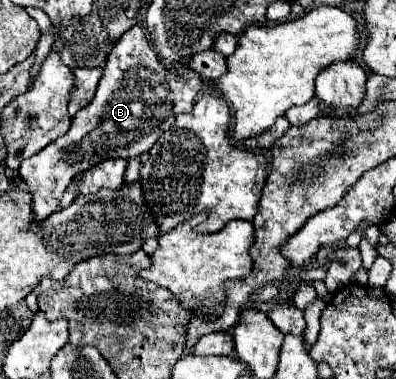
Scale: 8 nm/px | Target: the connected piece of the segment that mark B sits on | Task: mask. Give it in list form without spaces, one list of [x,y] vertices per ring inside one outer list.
[[[140,26],[122,34],[102,72],[90,106],[74,116],[70,130],[38,154],[26,158],[18,170],[34,202],[34,224],[58,210],[58,200],[76,174],[108,158],[130,160],[148,152],[154,142],[174,126],[178,114],[192,110],[202,88],[202,80],[196,72],[184,70],[184,74],[166,74],[166,68],[158,62],[156,50],[148,44]]]

